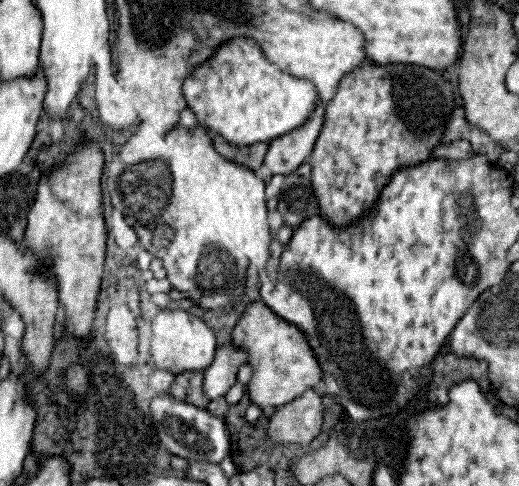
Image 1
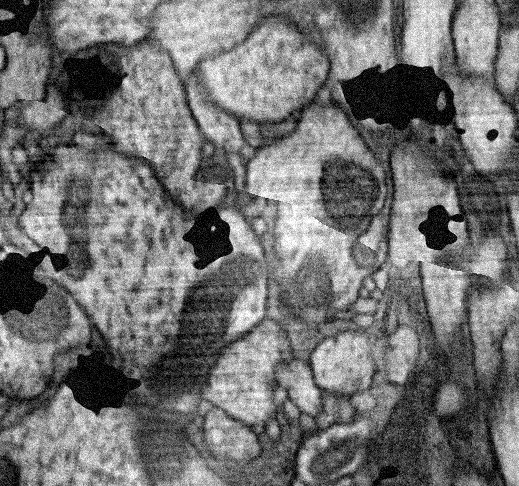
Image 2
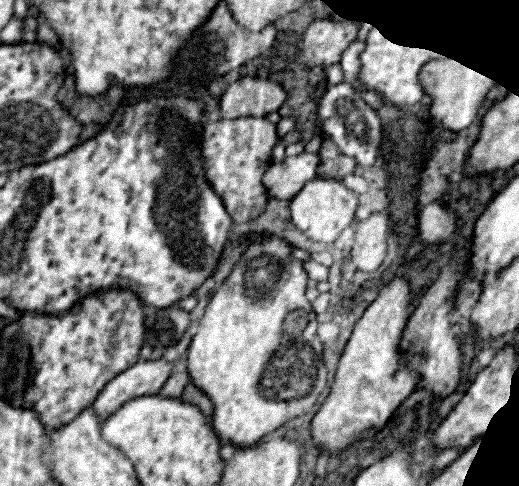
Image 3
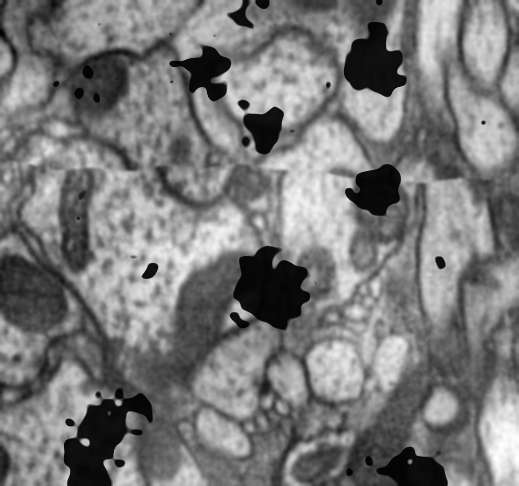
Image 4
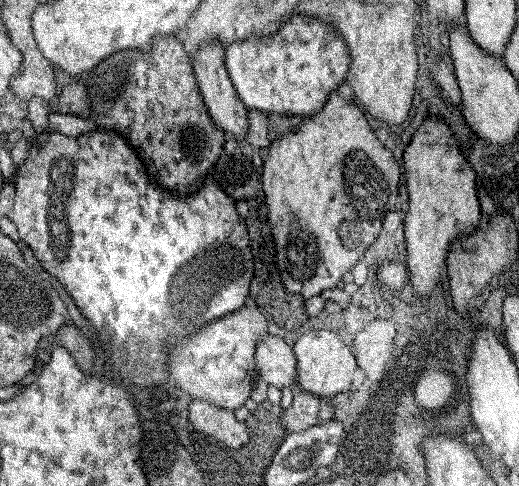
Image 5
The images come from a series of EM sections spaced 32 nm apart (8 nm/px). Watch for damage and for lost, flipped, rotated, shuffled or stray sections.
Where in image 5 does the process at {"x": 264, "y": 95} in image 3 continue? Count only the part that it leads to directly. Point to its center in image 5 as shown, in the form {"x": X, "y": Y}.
{"x": 217, "y": 422}

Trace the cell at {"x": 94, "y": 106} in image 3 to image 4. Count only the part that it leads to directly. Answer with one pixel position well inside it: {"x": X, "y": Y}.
{"x": 84, "y": 348}

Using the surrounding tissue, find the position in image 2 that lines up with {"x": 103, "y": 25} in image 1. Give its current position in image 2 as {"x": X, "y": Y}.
{"x": 407, "y": 5}

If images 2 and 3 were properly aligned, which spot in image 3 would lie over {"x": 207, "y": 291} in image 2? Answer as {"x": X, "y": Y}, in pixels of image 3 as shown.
{"x": 169, "y": 220}

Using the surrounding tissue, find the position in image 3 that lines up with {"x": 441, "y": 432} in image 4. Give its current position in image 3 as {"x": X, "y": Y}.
{"x": 445, "y": 202}

